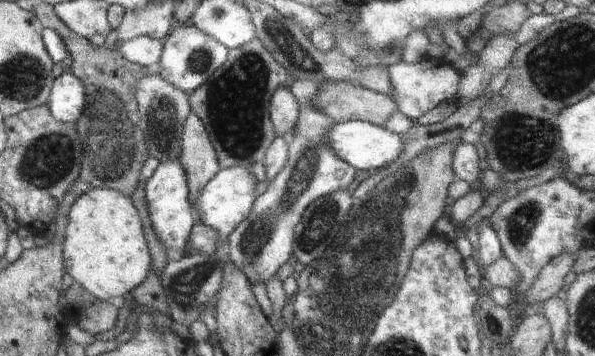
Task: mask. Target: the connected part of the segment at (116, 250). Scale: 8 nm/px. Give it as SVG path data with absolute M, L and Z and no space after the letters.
M93 188L71 206L63 242L62 258L67 272L98 300L117 303L145 281L152 261L141 216L123 193Z

